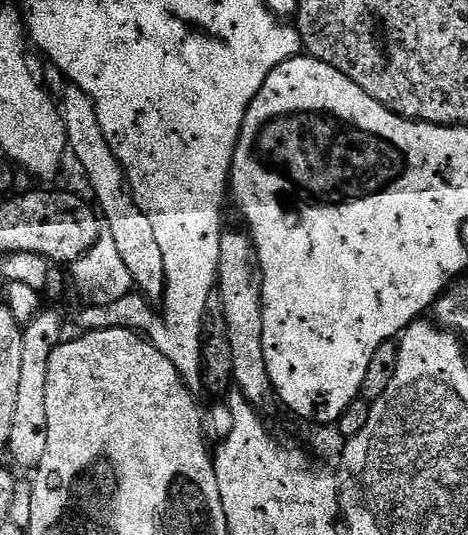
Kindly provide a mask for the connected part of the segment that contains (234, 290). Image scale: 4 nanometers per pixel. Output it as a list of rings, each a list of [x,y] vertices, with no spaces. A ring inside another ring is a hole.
[[[226,229],[219,244],[216,289],[219,291],[223,316],[227,316],[227,336],[231,340],[231,353],[235,359],[233,382],[236,389],[255,408],[261,408],[261,405],[269,397],[272,399],[275,394],[267,370],[267,356],[263,350],[264,283],[261,261],[257,255],[257,247],[253,245],[253,239],[244,229]]]

